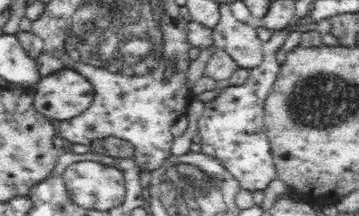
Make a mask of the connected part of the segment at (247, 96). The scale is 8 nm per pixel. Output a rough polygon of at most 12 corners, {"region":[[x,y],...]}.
{"region":[[287,32],[241,85],[224,83],[205,102],[202,154],[219,160],[239,188],[276,178],[265,102]]}

